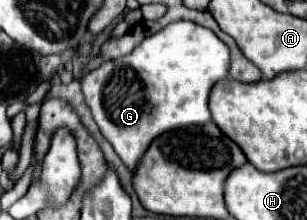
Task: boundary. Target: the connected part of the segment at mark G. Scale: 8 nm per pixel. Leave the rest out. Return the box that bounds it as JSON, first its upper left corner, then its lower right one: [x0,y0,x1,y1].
[81,22,231,174]

